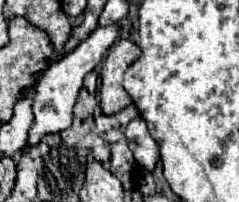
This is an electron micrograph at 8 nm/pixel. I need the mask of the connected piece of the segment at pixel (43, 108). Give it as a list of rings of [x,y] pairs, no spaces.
[[[106,26],[106,28],[96,28],[84,42],[80,42],[70,54],[64,54],[58,62],[52,62],[44,74],[40,76],[36,88],[34,88],[34,102],[32,102],[32,112],[34,112],[34,126],[30,128],[28,134],[28,146],[36,146],[46,134],[58,134],[66,130],[72,124],[72,108],[76,104],[78,92],[82,88],[82,80],[88,72],[92,72],[100,62],[106,50],[112,46],[112,42],[118,38],[120,28],[118,26]]]

